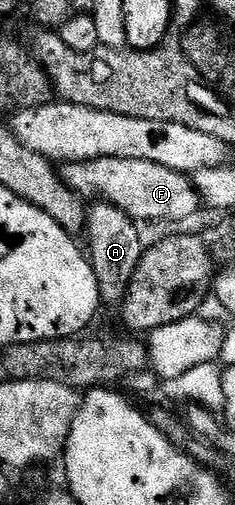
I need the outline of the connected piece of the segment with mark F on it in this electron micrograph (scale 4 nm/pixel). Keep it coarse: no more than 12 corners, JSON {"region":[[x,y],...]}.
{"region":[[140,158],[62,164],[77,196],[136,222],[192,219],[187,173]]}

